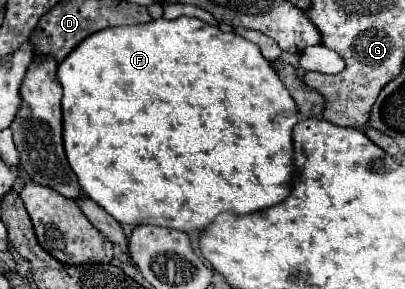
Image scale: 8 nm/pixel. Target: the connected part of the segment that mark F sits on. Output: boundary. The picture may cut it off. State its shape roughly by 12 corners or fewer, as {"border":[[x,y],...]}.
{"border":[[199,18],[57,78],[83,192],[205,230],[281,204],[297,106]]}

